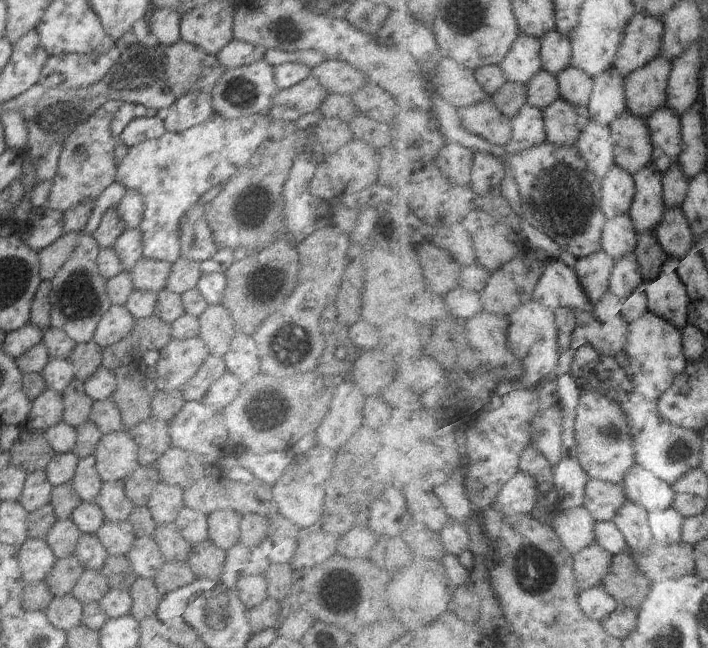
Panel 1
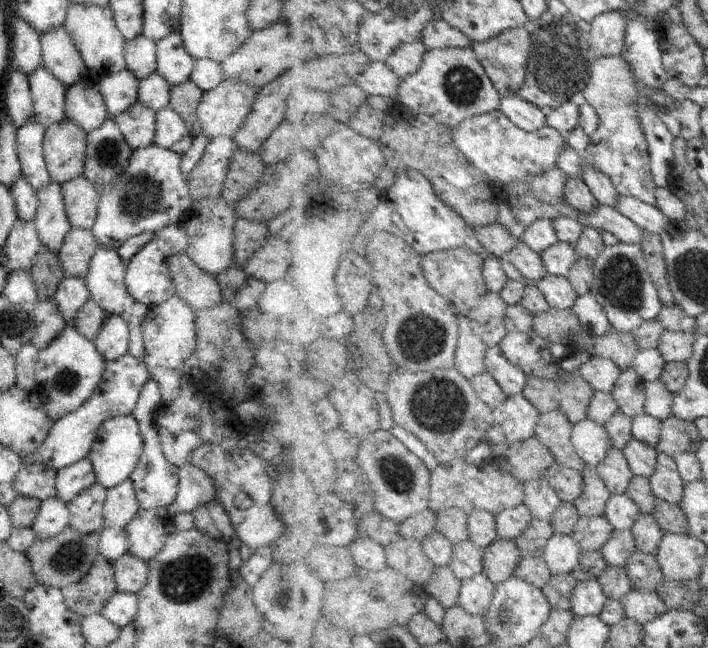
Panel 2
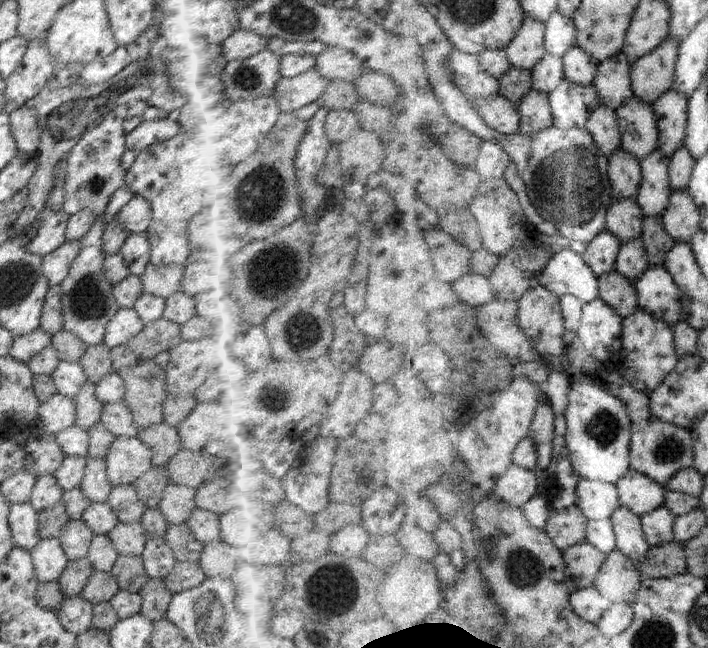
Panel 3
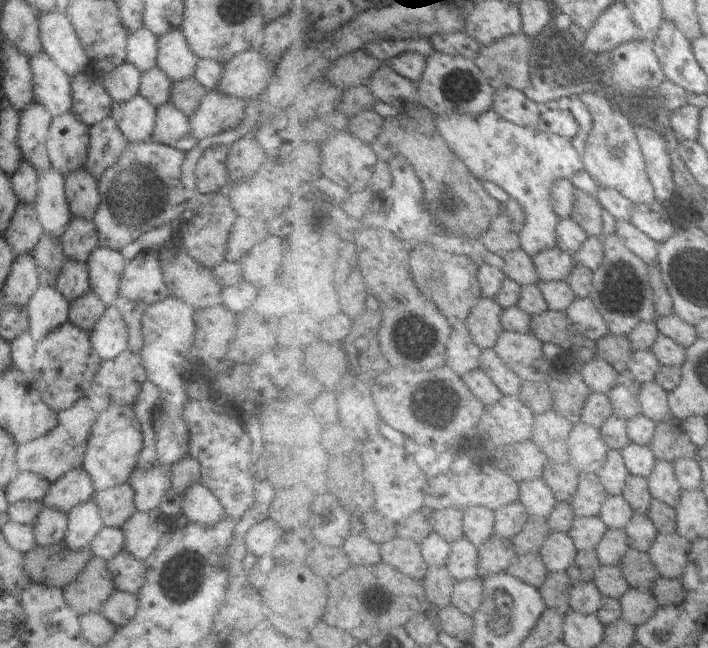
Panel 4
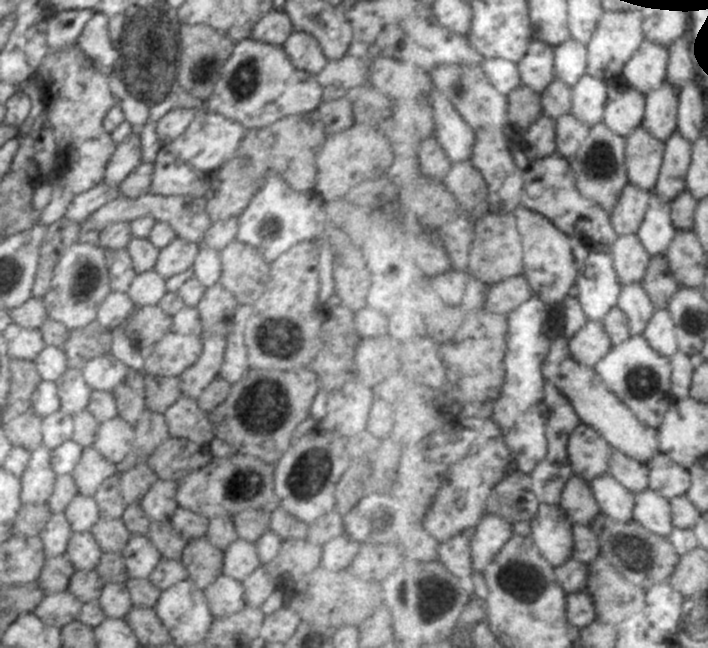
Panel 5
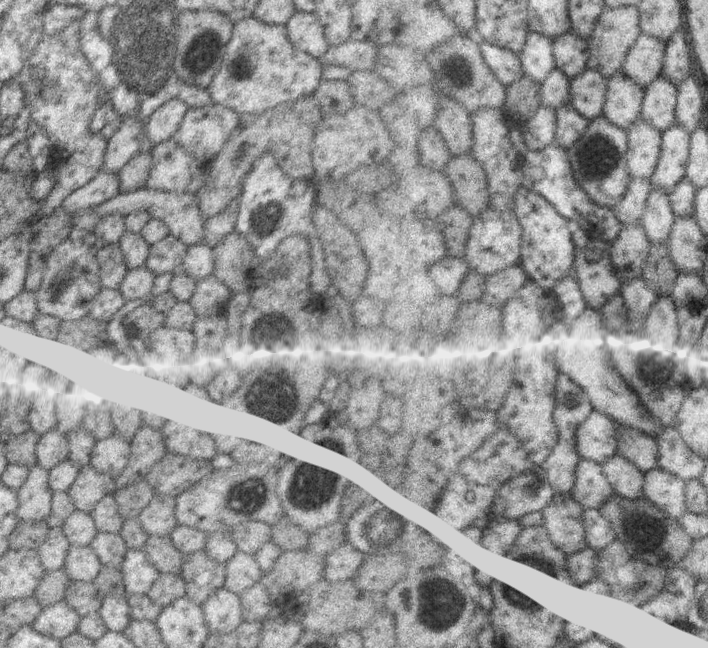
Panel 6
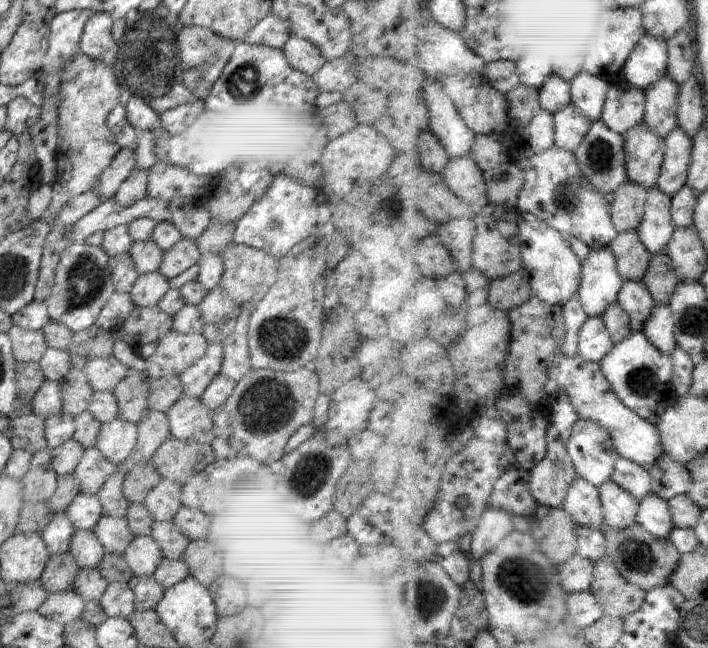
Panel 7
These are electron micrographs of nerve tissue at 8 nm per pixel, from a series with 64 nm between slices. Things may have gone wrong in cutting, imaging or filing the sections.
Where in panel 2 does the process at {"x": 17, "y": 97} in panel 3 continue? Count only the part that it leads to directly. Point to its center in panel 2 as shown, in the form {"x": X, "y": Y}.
{"x": 683, "y": 60}

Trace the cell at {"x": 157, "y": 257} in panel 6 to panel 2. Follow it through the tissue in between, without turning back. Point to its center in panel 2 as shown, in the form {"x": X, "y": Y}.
{"x": 525, "y": 260}

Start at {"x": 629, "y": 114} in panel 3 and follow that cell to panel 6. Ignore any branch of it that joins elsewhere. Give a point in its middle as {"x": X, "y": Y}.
{"x": 646, "y": 143}

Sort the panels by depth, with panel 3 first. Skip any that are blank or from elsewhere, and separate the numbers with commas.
3, 1, 4, 2, 7, 5, 6

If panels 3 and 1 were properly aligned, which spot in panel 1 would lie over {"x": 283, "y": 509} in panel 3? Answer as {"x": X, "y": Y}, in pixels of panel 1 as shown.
{"x": 276, "y": 522}

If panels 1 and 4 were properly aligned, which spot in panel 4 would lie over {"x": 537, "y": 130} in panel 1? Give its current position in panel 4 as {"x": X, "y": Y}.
{"x": 162, "y": 124}

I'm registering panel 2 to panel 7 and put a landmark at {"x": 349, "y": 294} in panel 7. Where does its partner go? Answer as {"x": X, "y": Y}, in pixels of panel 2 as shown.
{"x": 358, "y": 294}

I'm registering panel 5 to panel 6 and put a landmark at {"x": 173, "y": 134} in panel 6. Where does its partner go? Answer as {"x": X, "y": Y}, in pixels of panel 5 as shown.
{"x": 177, "y": 141}

